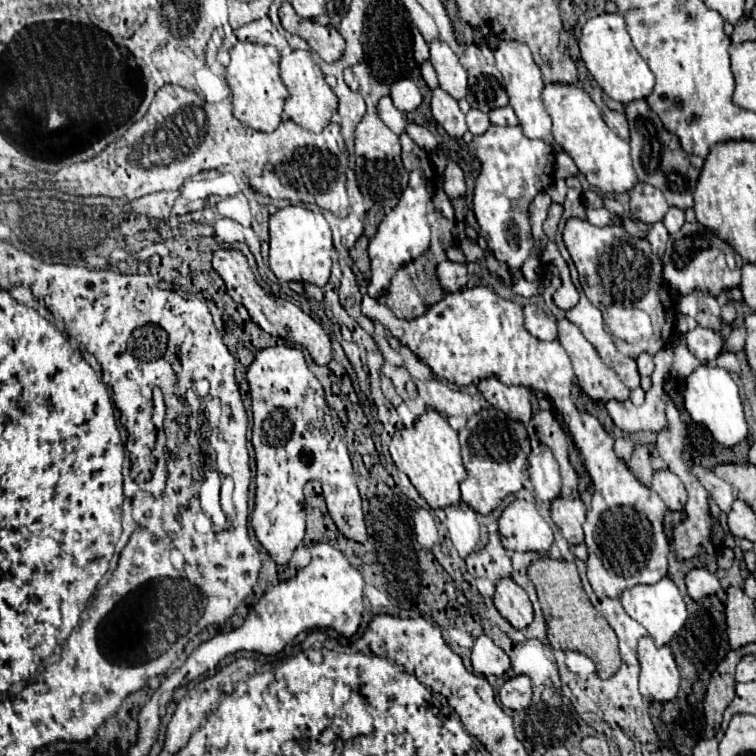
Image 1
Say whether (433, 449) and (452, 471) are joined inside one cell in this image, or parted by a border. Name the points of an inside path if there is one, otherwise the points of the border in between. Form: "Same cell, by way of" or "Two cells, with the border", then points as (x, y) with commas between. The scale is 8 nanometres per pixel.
Same cell, by way of (438, 465)

